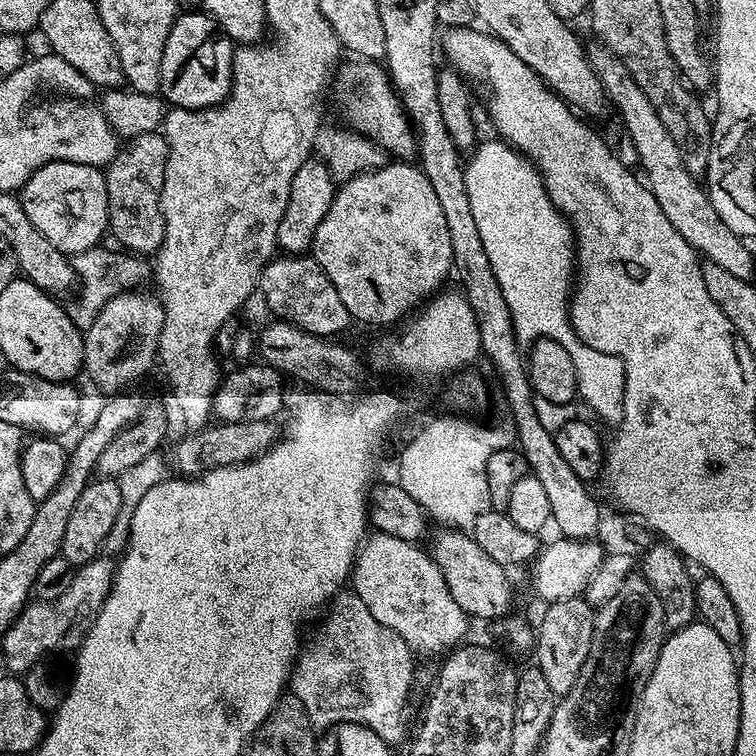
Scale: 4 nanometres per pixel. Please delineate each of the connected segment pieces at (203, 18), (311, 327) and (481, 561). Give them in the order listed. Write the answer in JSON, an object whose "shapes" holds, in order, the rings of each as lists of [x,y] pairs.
{"shapes":[[[[195,10],[196,12],[188,12],[177,15],[176,20],[172,24],[170,34],[166,38],[166,50],[162,50],[162,74],[160,75],[160,91],[159,95],[173,108],[213,108],[216,104],[220,104],[228,96],[228,91],[232,89],[232,54],[234,51],[234,42],[227,34],[220,29],[220,25],[203,10]]],[[[280,254],[269,260],[268,265],[260,271],[258,292],[259,295],[264,295],[269,310],[276,315],[273,317],[290,324],[297,324],[299,328],[315,336],[339,337],[339,332],[346,331],[348,324],[353,323],[350,310],[346,310],[342,297],[338,295],[338,290],[334,290],[334,282],[330,282],[330,278],[326,278],[326,274],[320,269],[318,262],[310,254]]],[[[445,527],[436,537],[433,535],[430,555],[433,562],[442,570],[442,578],[446,578],[446,586],[450,590],[450,598],[462,606],[462,610],[470,618],[476,616],[480,620],[499,621],[509,615],[512,608],[512,584],[508,581],[509,569],[505,565],[494,562],[482,546],[464,530]]]]}

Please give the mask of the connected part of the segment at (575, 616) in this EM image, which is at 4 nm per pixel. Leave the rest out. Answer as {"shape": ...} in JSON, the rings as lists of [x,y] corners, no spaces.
{"shape":[[[583,597],[555,600],[545,608],[546,612],[537,625],[534,640],[536,667],[542,670],[552,693],[558,698],[573,688],[577,676],[589,656],[589,648],[596,636],[595,611]]]}

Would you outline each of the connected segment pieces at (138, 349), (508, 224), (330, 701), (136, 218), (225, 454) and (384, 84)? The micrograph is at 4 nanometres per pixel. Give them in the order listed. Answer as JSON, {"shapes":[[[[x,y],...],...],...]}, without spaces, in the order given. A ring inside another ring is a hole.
{"shapes":[[[[152,290],[144,291],[123,292],[110,298],[110,302],[102,306],[98,318],[94,318],[92,325],[83,333],[84,362],[82,368],[85,373],[88,371],[87,379],[95,383],[101,393],[119,394],[131,389],[132,383],[142,379],[151,370],[152,360],[154,364],[157,359],[160,351],[160,335],[164,329],[164,311],[160,305],[159,295]]],[[[491,138],[477,143],[472,156],[467,157],[464,164],[464,181],[466,194],[470,194],[470,214],[474,214],[474,222],[478,225],[478,234],[482,237],[482,247],[486,250],[486,258],[490,258],[490,270],[498,280],[498,290],[502,290],[502,298],[506,300],[506,310],[510,310],[510,318],[514,322],[516,340],[522,346],[531,346],[538,340],[553,340],[570,354],[574,362],[574,374],[578,378],[576,387],[579,399],[597,416],[597,421],[605,420],[611,426],[619,426],[624,413],[624,364],[614,354],[606,354],[586,346],[572,329],[572,321],[568,319],[568,305],[574,287],[574,269],[576,266],[576,237],[572,235],[572,226],[550,202],[547,190],[540,177],[536,165],[517,152],[511,144]]],[[[351,590],[341,591],[327,609],[323,620],[324,625],[321,626],[320,633],[309,644],[307,641],[306,647],[297,655],[296,663],[292,665],[291,695],[297,696],[302,701],[302,706],[306,706],[306,714],[310,714],[310,722],[317,730],[335,728],[337,724],[361,724],[374,730],[374,734],[378,734],[378,738],[382,738],[388,745],[396,746],[396,743],[404,736],[404,707],[407,706],[408,695],[412,692],[412,659],[414,659],[412,648],[406,646],[406,642],[402,638],[398,638],[398,634],[394,634],[394,630],[386,630],[386,626],[382,626],[378,622],[378,618],[374,618],[374,614],[370,614],[370,610],[366,610],[366,602],[362,602],[362,598],[358,598],[356,593]]],[[[157,130],[131,137],[103,169],[108,195],[108,232],[121,249],[133,254],[154,254],[162,246],[164,215],[160,199],[167,165],[168,139],[163,131]]],[[[247,421],[242,424],[222,424],[213,423],[211,426],[205,426],[199,432],[189,432],[186,436],[181,436],[175,442],[172,448],[172,460],[170,456],[170,464],[173,469],[176,468],[177,473],[183,474],[188,478],[199,477],[200,473],[208,471],[209,468],[221,468],[222,466],[230,466],[231,464],[245,464],[250,459],[260,456],[268,448],[271,448],[278,438],[278,428],[273,421]]],[[[359,58],[339,65],[334,76],[334,92],[336,88],[336,104],[347,120],[347,127],[353,132],[360,132],[369,140],[375,142],[385,153],[396,158],[408,158],[415,153],[416,138],[411,120],[404,113],[396,89],[392,87],[392,80],[388,76],[388,69],[383,63],[375,60],[361,60]]]]}

